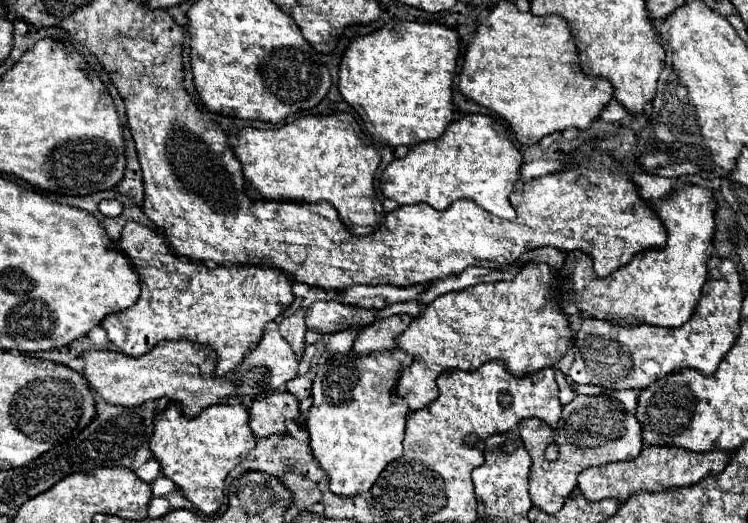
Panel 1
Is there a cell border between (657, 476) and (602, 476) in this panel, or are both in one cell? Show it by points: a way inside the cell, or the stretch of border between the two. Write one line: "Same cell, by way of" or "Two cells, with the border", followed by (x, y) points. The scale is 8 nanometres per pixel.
Same cell, by way of (637, 470)

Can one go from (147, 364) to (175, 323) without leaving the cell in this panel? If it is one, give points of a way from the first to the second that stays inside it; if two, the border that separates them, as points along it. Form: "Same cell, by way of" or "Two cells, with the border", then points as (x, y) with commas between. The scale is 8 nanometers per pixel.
Two cells, with the border (113, 348), (126, 355), (139, 357), (149, 353), (159, 342), (165, 340), (188, 340), (192, 341), (192, 343), (210, 346), (216, 352), (217, 360)

